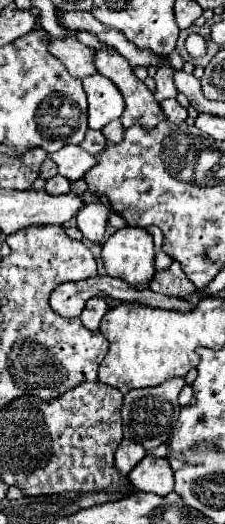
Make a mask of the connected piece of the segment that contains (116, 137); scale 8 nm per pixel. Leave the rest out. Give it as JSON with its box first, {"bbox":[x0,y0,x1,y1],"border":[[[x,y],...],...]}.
{"bbox":[101,120,123,144],"border":[[[119,120],[109,122],[101,132],[103,132],[103,136],[107,138],[107,142],[111,142],[111,144],[121,142],[121,138],[123,138],[123,126],[121,126],[121,122],[119,122]]]}

